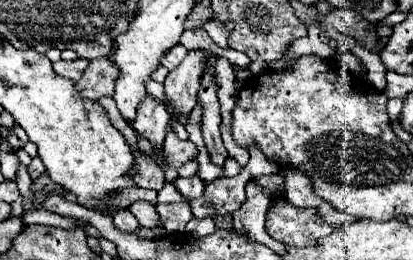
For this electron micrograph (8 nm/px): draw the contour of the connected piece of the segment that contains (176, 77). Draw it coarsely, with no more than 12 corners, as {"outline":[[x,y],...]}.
{"outline":[[192,50],[164,90],[176,114],[194,108],[204,54]]}

